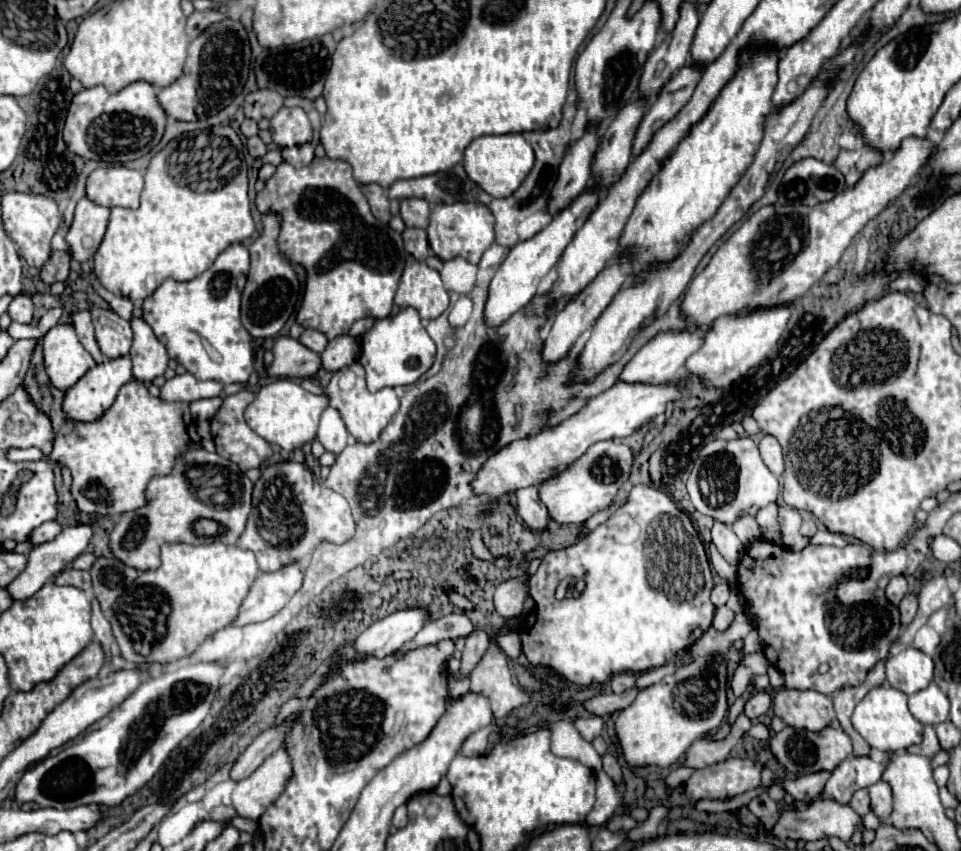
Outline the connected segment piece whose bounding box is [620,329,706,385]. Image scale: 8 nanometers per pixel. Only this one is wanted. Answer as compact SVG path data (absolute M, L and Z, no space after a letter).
M684 329L680 333L674 333L674 331L658 333L624 367L624 371L620 373L620 381L624 381L624 383L648 383L648 385L662 385L662 383L674 381L676 373L680 371L680 365L684 365L684 361L700 347L704 333L706 333L706 329L698 329L696 335L688 333L688 329Z

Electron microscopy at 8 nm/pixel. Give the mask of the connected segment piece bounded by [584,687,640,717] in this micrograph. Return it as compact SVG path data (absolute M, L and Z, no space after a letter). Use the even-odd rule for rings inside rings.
M638 687L630 689L630 691L624 691L620 695L598 695L598 697L592 697L590 701L584 703L584 707L592 713L592 715L600 715L600 717L606 717L606 715L612 715L614 711L622 711L626 709L634 699L636 695L640 693Z

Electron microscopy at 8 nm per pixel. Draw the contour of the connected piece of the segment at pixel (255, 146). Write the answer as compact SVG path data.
M254 135L254 137L250 137L248 139L248 143L246 143L246 147L248 147L248 151L250 151L250 155L252 157L262 157L268 149L266 149L266 145L264 145L264 141L258 137L258 135Z

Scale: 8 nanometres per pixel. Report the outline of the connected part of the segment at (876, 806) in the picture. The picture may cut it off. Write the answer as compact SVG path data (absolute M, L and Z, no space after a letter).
M878 781L868 787L872 799L872 811L884 821L892 811L892 789L886 781Z

